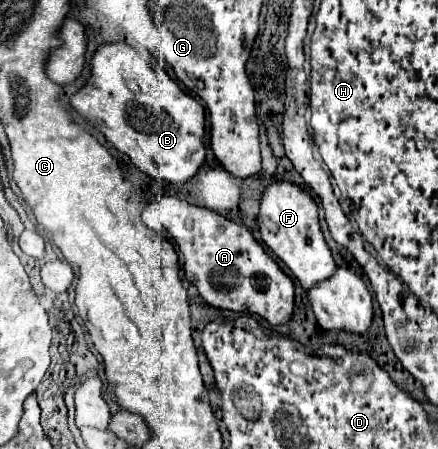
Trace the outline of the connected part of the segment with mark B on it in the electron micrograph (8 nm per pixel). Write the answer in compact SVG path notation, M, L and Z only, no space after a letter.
M124 42L104 44L96 50L96 54L92 56L92 76L88 84L78 94L72 96L70 104L92 126L96 126L96 130L100 130L116 150L130 156L136 168L140 168L144 174L156 180L184 184L198 172L198 168L206 160L206 146L204 146L206 118L202 104L192 96L186 96L182 88L176 84L176 80L172 80L166 72L164 76L156 74L138 56L138 52Z

